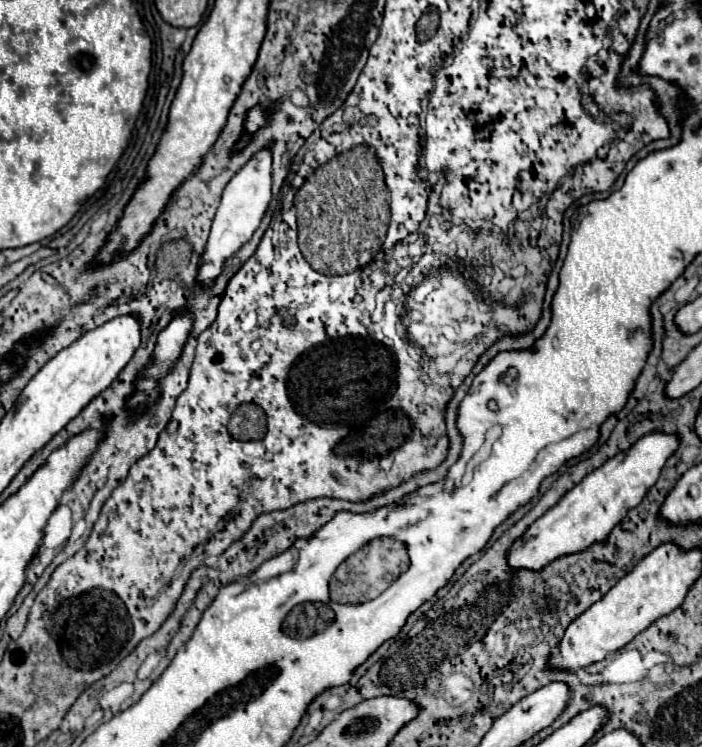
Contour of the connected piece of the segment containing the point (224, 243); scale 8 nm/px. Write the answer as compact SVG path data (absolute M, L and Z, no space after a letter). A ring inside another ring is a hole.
M260 149L234 175L234 179L230 179L230 183L224 189L222 203L220 203L218 213L216 213L214 223L212 223L208 247L206 247L204 257L202 257L202 265L200 265L200 273L198 273L200 283L212 285L218 279L218 275L222 273L224 261L230 255L234 255L234 251L238 251L252 237L252 233L258 229L258 225L260 225L260 221L268 209L268 203L270 203L270 195L272 195L270 189L272 189L272 151Z

